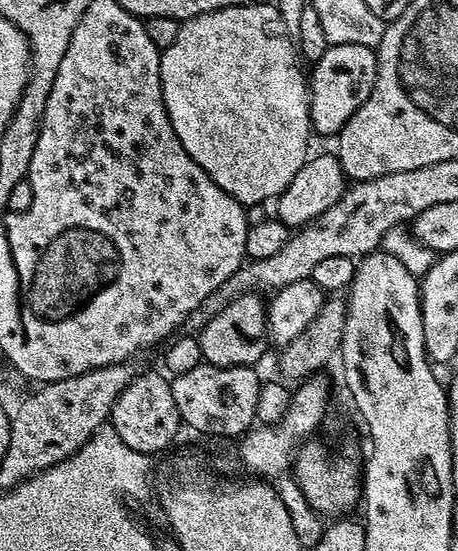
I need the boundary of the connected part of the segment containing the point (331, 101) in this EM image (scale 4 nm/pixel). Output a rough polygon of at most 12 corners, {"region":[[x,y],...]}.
{"region":[[328,45],[309,69],[311,128],[338,135],[379,74],[369,45]]}

